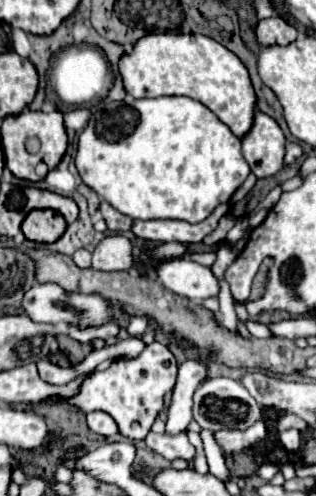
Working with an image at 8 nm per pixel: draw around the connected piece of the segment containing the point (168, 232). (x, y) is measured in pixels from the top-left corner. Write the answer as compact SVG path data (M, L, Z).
M223 204L213 210L211 218L189 224L183 220L135 220L133 234L147 242L181 242L181 244L199 244L207 234L211 234L219 220L229 212L229 206Z

